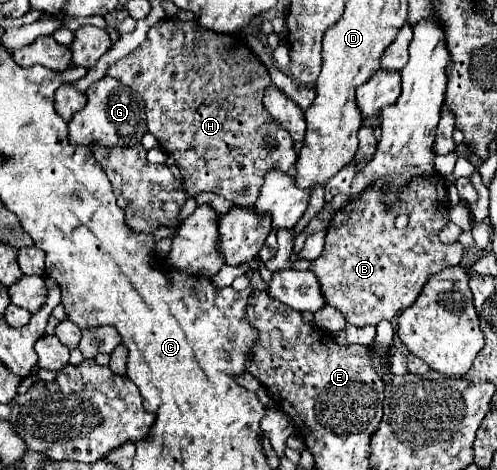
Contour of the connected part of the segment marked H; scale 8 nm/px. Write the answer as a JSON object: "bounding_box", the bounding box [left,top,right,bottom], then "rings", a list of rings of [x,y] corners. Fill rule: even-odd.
{"bounding_box":[106,19,296,205],"rings":[[[162,19],[148,31],[146,41],[124,59],[110,65],[106,69],[106,75],[118,79],[120,83],[142,95],[146,103],[148,131],[158,139],[156,141],[150,133],[144,135],[142,147],[150,151],[160,145],[162,151],[174,157],[176,165],[184,169],[182,181],[190,197],[196,197],[204,191],[212,191],[216,195],[226,197],[234,205],[254,205],[264,183],[264,175],[272,169],[288,173],[290,167],[296,163],[292,137],[280,123],[276,123],[276,119],[272,119],[272,115],[268,115],[262,105],[264,91],[272,85],[270,75],[242,37],[234,39],[234,35],[218,35],[212,31],[204,31],[198,29],[192,21],[184,23]],[[268,135],[278,139],[278,147],[266,147],[264,137]],[[244,187],[248,187],[248,195],[240,195]]]}

